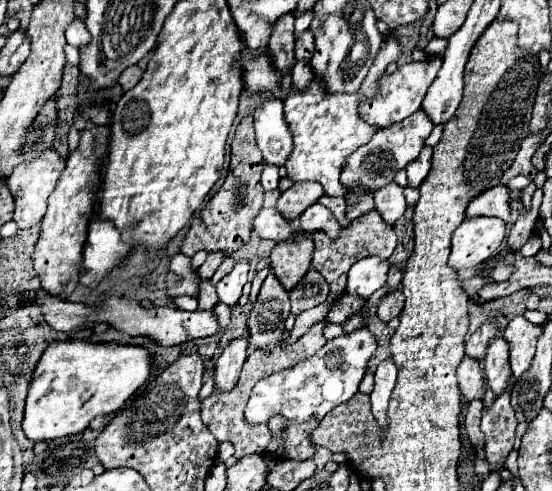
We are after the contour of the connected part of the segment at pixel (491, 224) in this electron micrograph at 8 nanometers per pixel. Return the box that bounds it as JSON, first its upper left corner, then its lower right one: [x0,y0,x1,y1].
[449,218,505,268]

